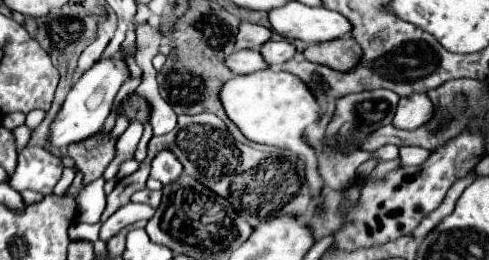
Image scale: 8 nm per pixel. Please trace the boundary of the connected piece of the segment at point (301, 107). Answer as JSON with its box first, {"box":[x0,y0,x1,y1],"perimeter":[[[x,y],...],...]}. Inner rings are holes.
{"box":[218,69,324,210],"perimeter":[[[262,69],[250,75],[236,75],[222,83],[222,91],[218,91],[218,99],[230,117],[230,121],[244,133],[246,139],[254,143],[274,145],[280,149],[290,149],[296,155],[306,159],[307,180],[310,181],[316,199],[315,209],[320,210],[323,201],[324,182],[316,173],[316,157],[314,151],[304,143],[304,129],[306,125],[318,119],[320,105],[308,91],[308,87],[296,79],[292,73]],[[316,175],[316,177],[314,177]]]}

